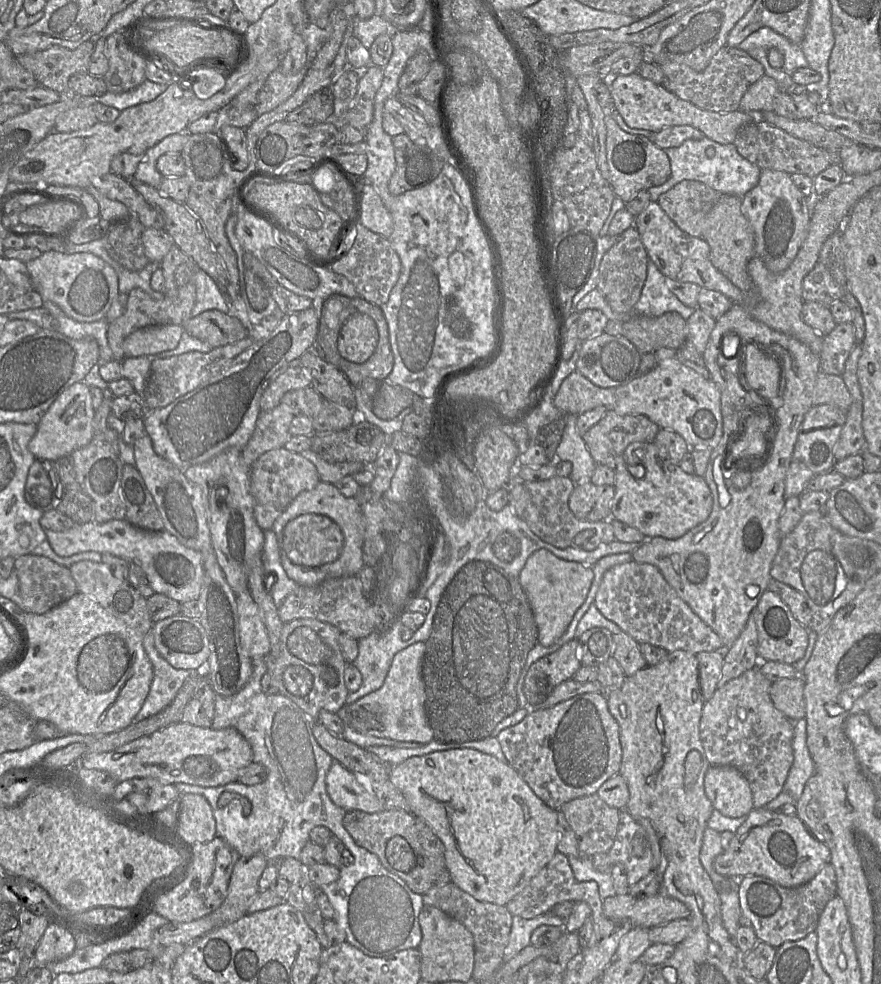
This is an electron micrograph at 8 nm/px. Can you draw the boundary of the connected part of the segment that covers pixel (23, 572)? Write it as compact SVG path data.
M27 554L17 557L14 568L19 579L19 596L24 612L44 614L78 593L70 569L45 556Z

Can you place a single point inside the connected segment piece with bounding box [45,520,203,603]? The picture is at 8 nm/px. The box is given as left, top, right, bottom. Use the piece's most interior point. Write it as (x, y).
(172, 569)

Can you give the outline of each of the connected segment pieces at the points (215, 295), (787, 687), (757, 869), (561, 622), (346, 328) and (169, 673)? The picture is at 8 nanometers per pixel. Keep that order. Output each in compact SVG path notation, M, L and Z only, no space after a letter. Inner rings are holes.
M198 270L195 273L195 288L196 299L191 311L191 317L195 317L207 310L219 310L227 315L232 315L227 296L203 270Z
M802 676L772 683L770 695L775 707L791 721L805 718L806 701Z
M754 808L734 833L729 847L713 862L715 871L723 877L761 876L785 888L809 882L821 868L830 863L830 850L817 839L796 815Z
M546 549L535 551L527 559L519 581L538 627L538 643L551 646L565 633L575 612L587 598L594 578L592 567L560 559Z
M363 313L352 314L339 332L337 347L340 355L355 363L367 361L379 339L375 321Z
M152 629L143 638L144 650L153 666L153 681L143 706L134 718L140 722L164 710L175 699L185 680L192 673L172 667L157 651Z

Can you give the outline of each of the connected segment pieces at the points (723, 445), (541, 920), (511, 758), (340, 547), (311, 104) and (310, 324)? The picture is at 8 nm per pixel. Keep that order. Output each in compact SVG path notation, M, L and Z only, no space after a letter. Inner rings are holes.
M734 303L732 307L719 319L716 320L715 327L710 334L706 349L703 353L703 365L708 369L710 378L718 386L721 393L721 413L723 421L723 435L716 448L713 449L704 480L711 490L713 506L709 517L697 525L685 535L678 539L666 539L653 537L645 539L641 545L632 553L632 560L638 563L649 563L657 567L666 581L675 589L677 594L691 607L691 609L721 638L724 649L736 642L744 630L750 615L758 605L763 593L768 590L772 579L771 568L777 555L781 533L779 530L779 519L785 505L785 479L793 460L793 452L800 428L805 414L813 406L813 391L817 375L820 371L820 356L814 354L805 344L796 338L778 332L762 322L755 320L749 313L748 308L743 304ZM733 333L740 337L742 348L739 357L726 358L721 353L722 339L726 334ZM746 343L762 345L761 351L770 358L779 359L785 369L785 388L781 396L776 399L767 399L755 392L743 377L742 353ZM744 398L756 399L753 405L756 410L751 410L748 406L748 414L745 415ZM772 404L777 418L776 433L770 433L768 445L765 450L765 458L756 466L746 466L744 470L751 472L751 481L745 489L737 489L732 484L732 477L743 465L752 458L737 458L737 462L728 459L727 451L729 442L733 442L733 453L736 453L735 434L740 428L742 420L745 420L753 413L765 412L765 407Z
M549 912L533 919L513 916L508 944L503 954L503 963L510 961L522 949L531 945L530 938L533 931L542 925L564 927L564 921Z
M603 692L579 694L550 708L532 708L519 723L501 731L497 739L508 764L538 798L557 811L573 799L597 794L605 781L620 772L622 748L619 725L608 710Z
M320 481L314 488L299 493L271 529L277 537L282 566L298 585L315 586L329 578L357 576L365 566L362 558L365 519L361 507L355 497L343 496L334 484Z
M329 86L310 96L301 106L290 112L284 121L303 125L332 122L333 109L334 97Z
M313 301L312 307L306 310L285 314L273 331L261 334L253 345L198 388L166 407L151 410L143 422L155 452L184 473L190 466L207 462L228 448L242 450L250 440L262 413L260 399L264 391L289 365L297 364L301 355L316 343L322 303Z

